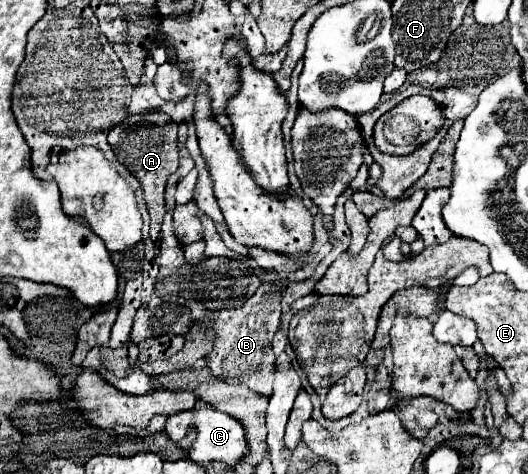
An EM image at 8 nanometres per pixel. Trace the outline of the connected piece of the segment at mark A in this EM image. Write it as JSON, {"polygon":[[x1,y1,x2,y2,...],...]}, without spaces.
{"polygon":[[161,111,153,113,141,113,141,115,127,115,123,123,115,125,107,135,109,145,115,151,115,157,119,163,123,163,141,183,143,187,143,199,151,217,151,239,157,241,161,231,161,221,165,213,165,201,163,201,163,189,167,183,167,177,177,169,179,165,179,153,177,153,177,123,169,119,169,115]]}

